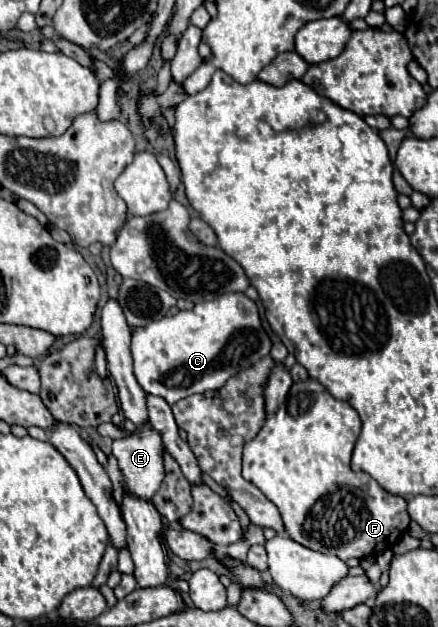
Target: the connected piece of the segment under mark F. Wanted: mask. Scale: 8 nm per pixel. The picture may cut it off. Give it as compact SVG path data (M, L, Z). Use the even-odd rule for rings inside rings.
M308 378L292 384L286 402L278 412L266 418L256 438L244 444L242 456L242 476L276 504L290 538L310 550L336 554L344 562L348 558L374 556L392 548L410 524L406 500L402 496L392 496L368 474L356 474L350 470L350 456L360 428L360 416L348 402L334 398L318 380ZM304 400L314 400L306 412Z

